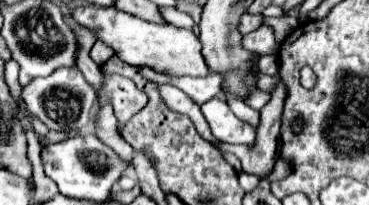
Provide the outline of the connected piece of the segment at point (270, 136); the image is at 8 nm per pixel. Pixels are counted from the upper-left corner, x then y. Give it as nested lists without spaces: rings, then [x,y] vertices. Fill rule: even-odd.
[[[278,84],[272,92],[272,100],[260,110],[260,126],[256,134],[256,142],[252,146],[232,145],[220,142],[219,150],[222,153],[232,152],[240,158],[244,172],[256,174],[264,178],[264,172],[272,170],[272,164],[278,158],[278,138],[280,138],[280,116],[284,106],[286,88]]]

